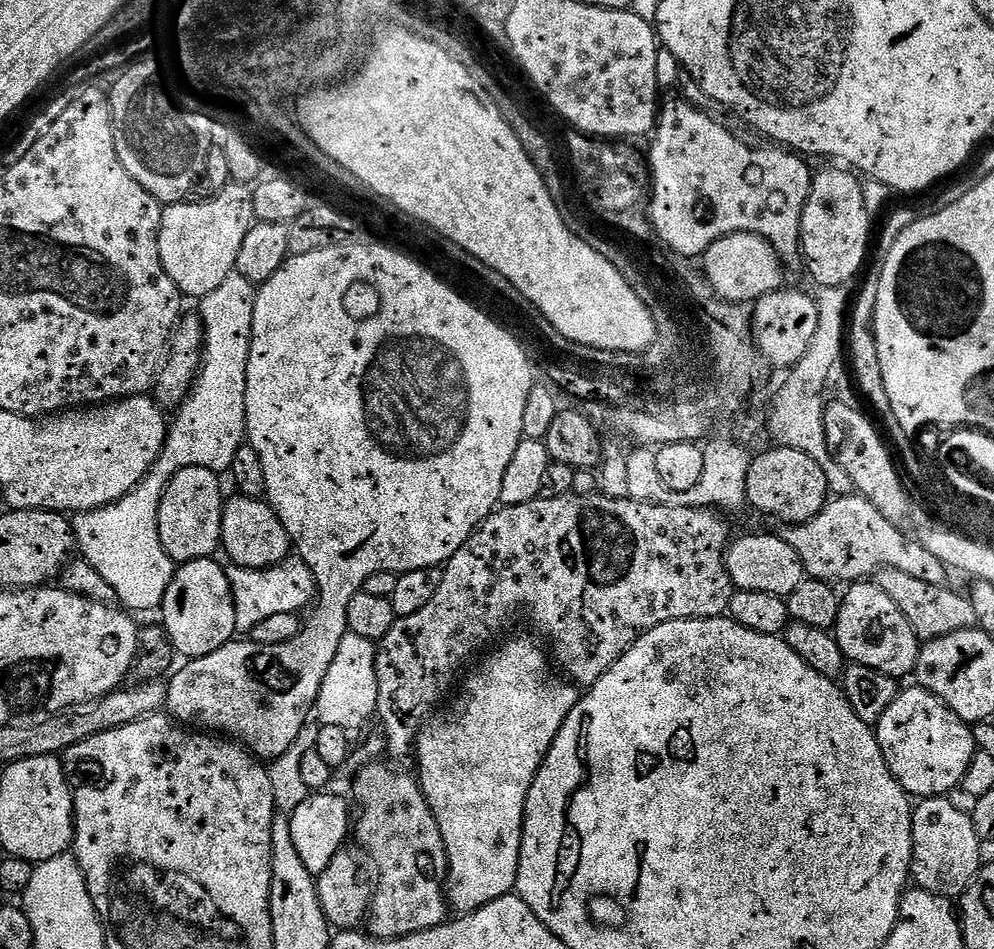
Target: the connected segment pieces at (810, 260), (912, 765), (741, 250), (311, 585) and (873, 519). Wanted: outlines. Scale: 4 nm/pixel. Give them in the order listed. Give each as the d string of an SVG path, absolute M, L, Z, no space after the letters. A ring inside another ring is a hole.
M828 166L825 172L817 171L813 177L811 192L803 210L800 223L800 245L803 263L809 276L818 288L840 287L850 284L850 280L859 272L866 258L870 240L870 222L872 216L864 206L863 183L857 175L840 166Z
M919 686L901 689L876 723L874 731L895 780L909 797L920 800L940 798L949 795L954 788L956 790L978 751L972 728L938 697Z
M735 232L733 236L724 236L703 249L703 260L703 279L719 299L730 304L744 306L747 305L747 300L758 301L766 294L779 292L782 287L780 281L782 261L761 236L749 232Z
M295 554L289 555L288 559L281 564L275 564L269 568L232 566L227 569L227 574L234 598L236 630L240 634L251 634L254 626L258 626L258 622L271 618L274 614L303 613L303 608L307 609L316 596L314 574Z
M859 494L848 496L837 496L829 499L821 512L807 524L797 524L789 527L786 539L790 546L798 554L798 558L804 563L804 571L811 579L835 582L834 580L848 580L847 582L864 582L875 577L882 568L893 568L900 570L902 574L908 574L910 578L918 578L918 582L927 584L939 584L941 586L949 583L949 569L944 567L926 546L922 546L911 535L903 536L897 525L891 524L879 513L866 497Z

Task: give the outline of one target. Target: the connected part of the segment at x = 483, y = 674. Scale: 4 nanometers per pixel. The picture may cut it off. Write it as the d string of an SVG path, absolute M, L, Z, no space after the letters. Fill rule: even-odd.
M512 640L502 645L477 672L469 674L464 689L455 693L456 701L445 712L429 716L416 736L414 761L420 767L418 783L442 834L448 859L446 899L453 913L478 910L509 895L516 887L528 791L544 755L582 695L575 683L561 678L554 668L552 673L551 667L545 649L543 652L532 640Z

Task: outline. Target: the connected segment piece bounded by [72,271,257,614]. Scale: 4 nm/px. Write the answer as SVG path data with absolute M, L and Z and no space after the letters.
M238 271L231 272L210 294L200 301L198 315L204 324L204 355L196 381L192 383L192 391L187 400L180 405L168 429L168 437L164 443L162 454L154 462L154 466L144 475L142 482L130 494L126 494L118 502L107 504L98 510L81 512L72 520L72 533L76 536L79 555L110 586L114 586L117 601L129 613L152 612L163 605L166 590L174 578L177 563L166 554L162 546L162 538L158 534L158 510L162 506L162 494L166 494L166 486L178 474L187 468L205 468L217 474L224 474L231 469L234 454L246 443L246 366L250 358L250 342L252 341L252 323L254 322L254 302L256 301L257 285L252 284Z

